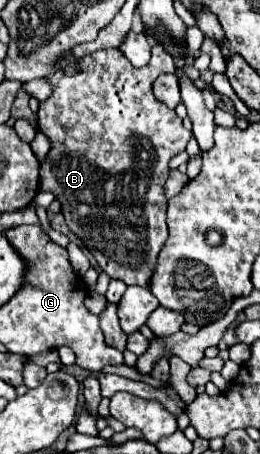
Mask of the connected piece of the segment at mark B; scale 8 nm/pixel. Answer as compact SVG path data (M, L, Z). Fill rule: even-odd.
M156 41L156 45L152 47L152 59L146 67L132 67L130 61L118 51L118 49L100 49L94 51L82 59L76 59L72 55L72 51L66 51L66 55L62 55L62 59L58 59L58 63L54 65L54 75L48 75L48 83L52 85L52 95L40 103L38 109L38 125L40 129L46 133L46 137L50 139L52 149L48 151L46 159L40 163L40 191L50 191L56 195L56 199L62 205L62 213L66 217L66 225L70 227L70 231L88 247L88 251L94 255L94 259L98 261L100 269L110 275L112 279L120 279L126 285L140 285L140 287L150 287L150 275L154 275L154 267L158 263L158 251L164 247L166 239L168 239L168 227L166 227L166 195L164 195L164 183L168 179L168 161L186 149L186 143L192 137L192 131L184 129L182 119L176 115L174 109L168 109L164 103L160 103L154 95L152 95L152 83L156 81L158 75L162 73L176 73L176 59L166 51L166 45L162 41ZM64 67L74 67L74 73L66 73Z

